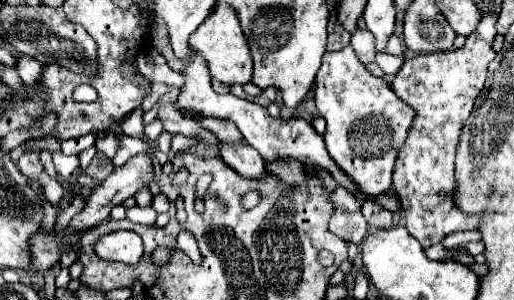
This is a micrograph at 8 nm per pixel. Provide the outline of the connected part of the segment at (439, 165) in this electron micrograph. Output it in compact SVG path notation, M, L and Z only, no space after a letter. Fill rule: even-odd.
M485 16L481 24L477 26L477 32L473 32L463 48L451 50L451 52L435 52L435 54L421 54L415 56L411 60L405 60L405 64L401 66L401 70L397 72L395 80L393 80L393 90L395 94L405 100L409 106L413 106L413 110L417 112L415 116L415 124L409 132L409 138L405 140L405 146L399 152L395 170L393 170L393 190L397 192L401 204L405 204L405 212L403 218L407 224L419 224L419 226L435 226L435 242L443 242L445 236L449 236L453 230L477 230L479 228L479 220L481 216L465 216L461 212L461 208L455 204L455 152L457 152L457 144L459 144L459 136L461 136L461 128L465 124L465 120L469 118L475 98L479 96L479 92L485 86L485 78L487 78L487 68L489 62L495 58L495 50L491 48L497 30L495 30L495 22L497 16ZM447 214L461 214L463 222L459 222L455 228L455 224L451 226L451 220L447 224Z

